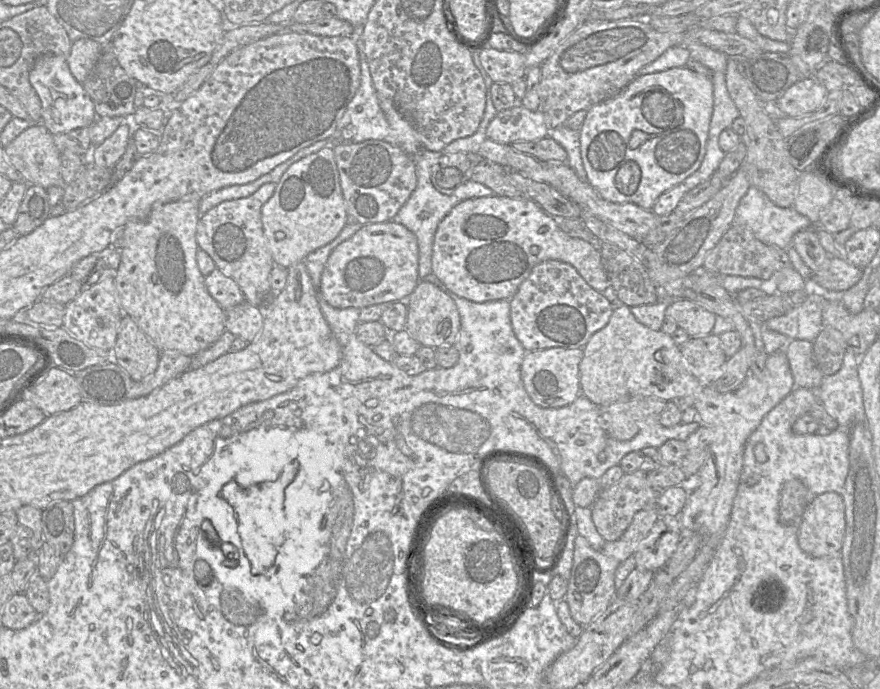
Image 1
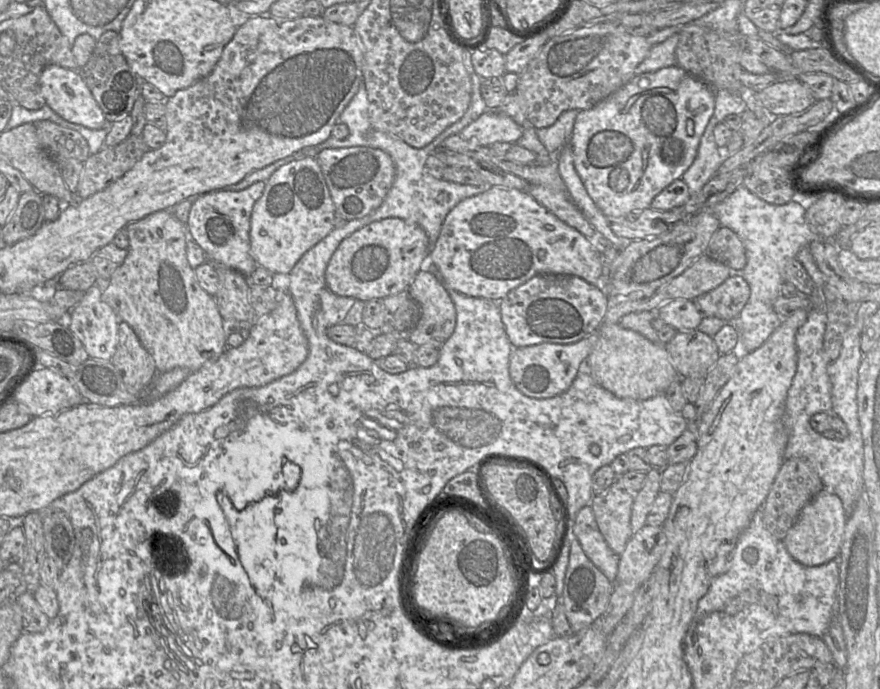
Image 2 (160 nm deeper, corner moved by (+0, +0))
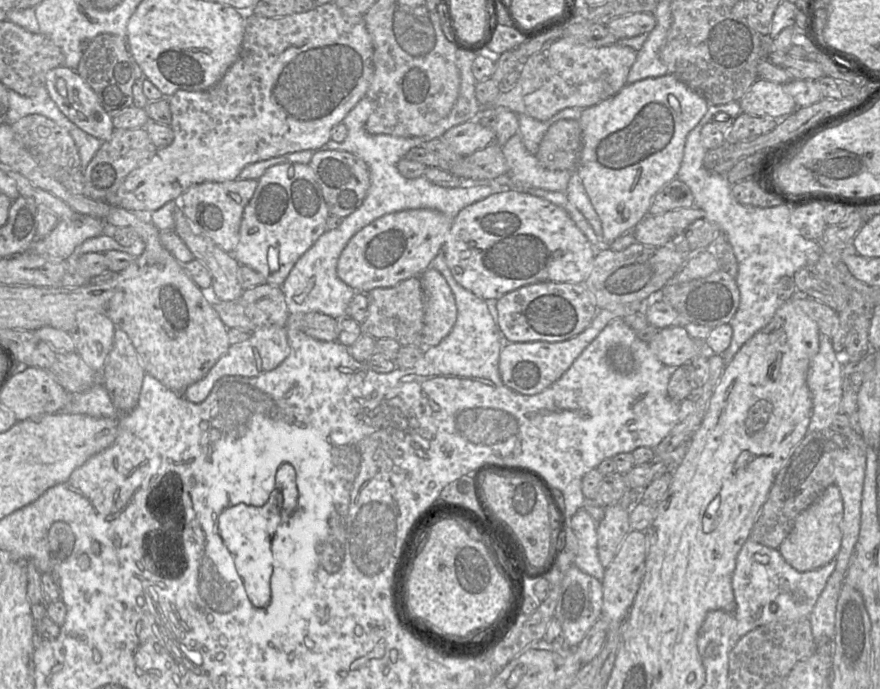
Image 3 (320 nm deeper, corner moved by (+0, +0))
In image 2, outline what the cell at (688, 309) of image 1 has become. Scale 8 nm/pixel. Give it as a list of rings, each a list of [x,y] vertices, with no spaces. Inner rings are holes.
[[[687,299],[665,302],[656,310],[656,313],[667,325],[674,327],[677,331],[697,329],[704,317],[695,300]]]

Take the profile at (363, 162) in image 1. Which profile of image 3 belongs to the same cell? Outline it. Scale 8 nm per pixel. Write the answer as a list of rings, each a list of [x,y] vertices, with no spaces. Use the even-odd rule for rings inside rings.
[[[319,149],[309,163],[321,187],[330,215],[343,219],[363,202],[370,185],[367,165],[359,157],[346,151]]]

